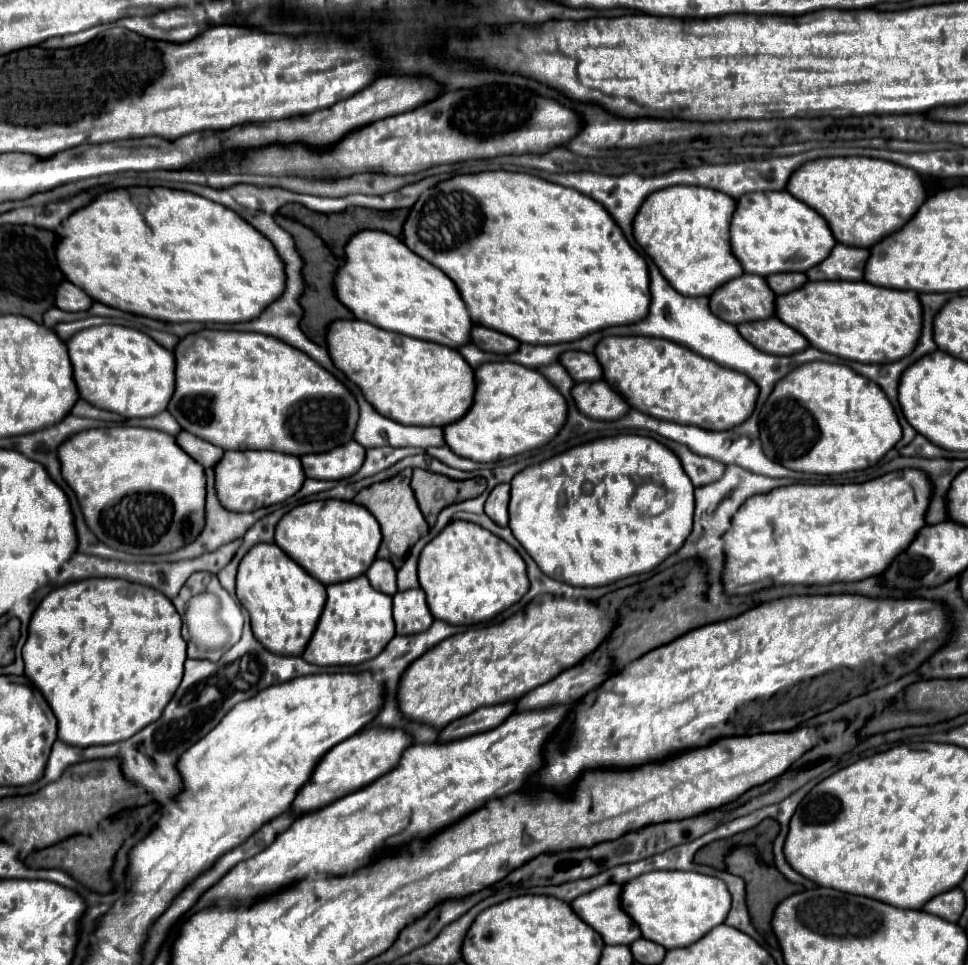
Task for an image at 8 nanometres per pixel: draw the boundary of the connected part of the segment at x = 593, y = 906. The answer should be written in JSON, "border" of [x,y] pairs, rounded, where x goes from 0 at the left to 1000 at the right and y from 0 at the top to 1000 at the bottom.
{"border":[[[627,916],[590,935],[598,951],[615,962],[627,978],[652,978],[662,972],[660,960],[656,960],[639,939],[642,920],[639,916]]]}

